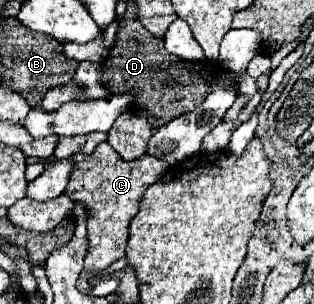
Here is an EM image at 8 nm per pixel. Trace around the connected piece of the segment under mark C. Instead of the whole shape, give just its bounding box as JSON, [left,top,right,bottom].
[65,144,169,271]

